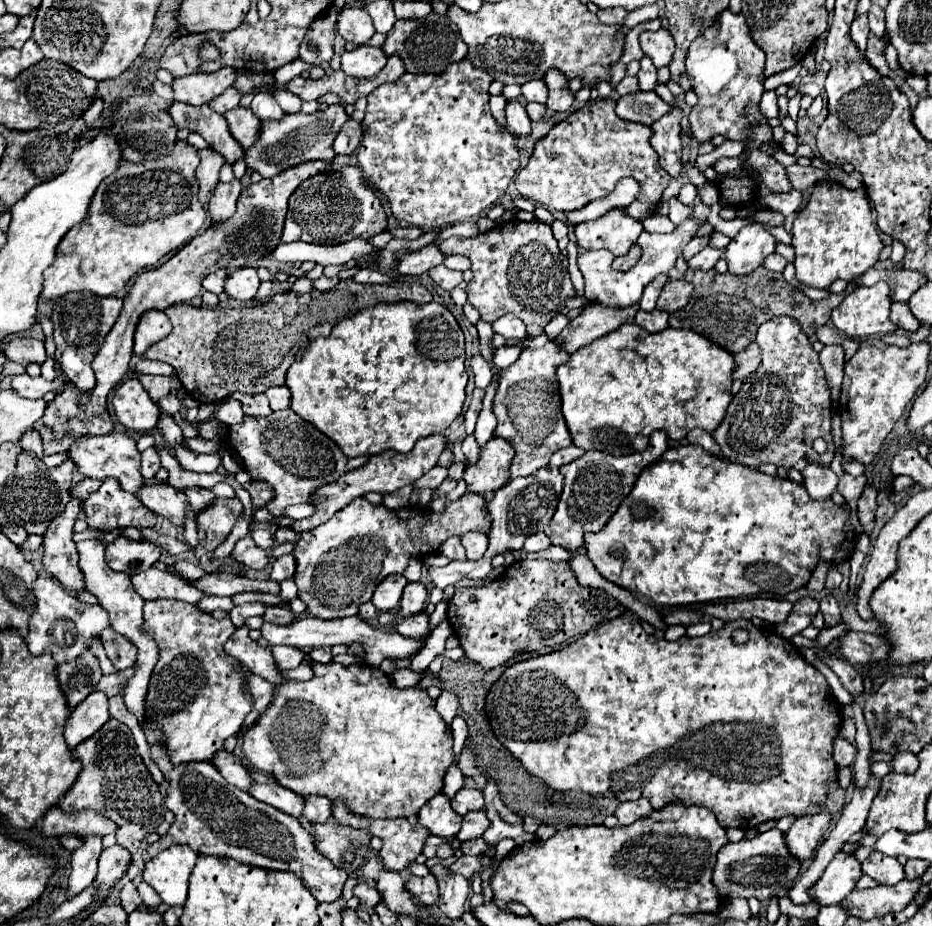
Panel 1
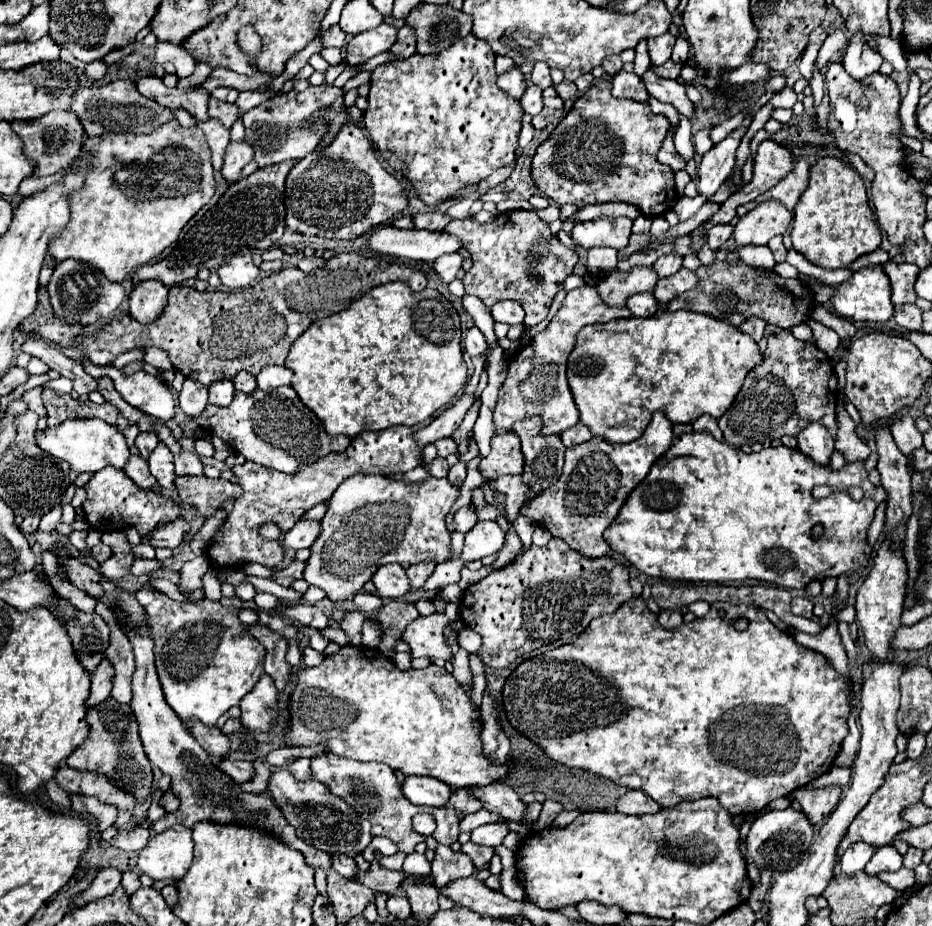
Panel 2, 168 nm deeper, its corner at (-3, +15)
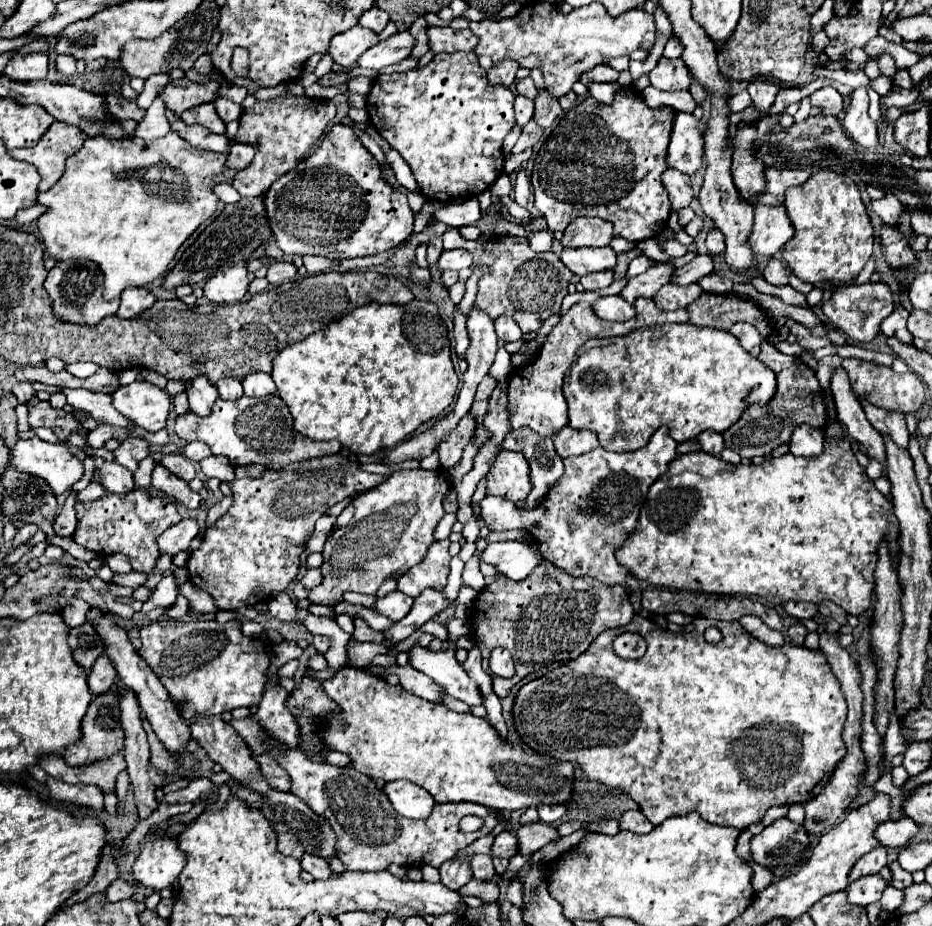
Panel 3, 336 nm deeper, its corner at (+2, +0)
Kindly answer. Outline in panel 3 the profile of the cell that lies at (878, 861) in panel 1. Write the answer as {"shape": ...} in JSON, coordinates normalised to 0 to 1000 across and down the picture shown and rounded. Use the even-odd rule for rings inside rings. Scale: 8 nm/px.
{"shape":[[[943,943],[928,945],[926,949],[920,949],[909,958],[909,971],[915,977],[930,979],[932,975],[943,973],[950,960],[952,960],[952,951]]]}

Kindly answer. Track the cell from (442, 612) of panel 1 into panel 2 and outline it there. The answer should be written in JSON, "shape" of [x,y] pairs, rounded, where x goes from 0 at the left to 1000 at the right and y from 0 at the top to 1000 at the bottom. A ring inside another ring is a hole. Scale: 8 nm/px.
{"shape":[[[479,652],[479,661],[476,663],[464,663],[457,667],[446,667],[431,685],[431,691],[440,698],[444,711],[451,708],[459,708],[464,713],[474,711],[474,713],[483,713],[485,704],[483,698],[476,691],[476,678],[481,672],[491,670],[494,667],[494,654],[491,652]]]}

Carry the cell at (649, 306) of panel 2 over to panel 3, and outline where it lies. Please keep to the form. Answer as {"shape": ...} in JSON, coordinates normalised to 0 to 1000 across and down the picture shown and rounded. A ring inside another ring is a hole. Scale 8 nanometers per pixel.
{"shape":[[[664,319],[647,321],[647,323],[638,325],[636,332],[638,332],[638,338],[651,347],[673,347],[683,340],[681,332],[675,329],[671,323],[666,323]]]}

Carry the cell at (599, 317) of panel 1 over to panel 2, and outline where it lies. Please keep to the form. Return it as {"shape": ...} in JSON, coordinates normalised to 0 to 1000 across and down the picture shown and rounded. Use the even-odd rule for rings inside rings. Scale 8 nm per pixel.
{"shape":[[[680,287],[676,294],[657,294],[642,305],[642,317],[652,330],[672,330],[672,324],[685,315],[702,315],[706,305],[700,287]]]}

